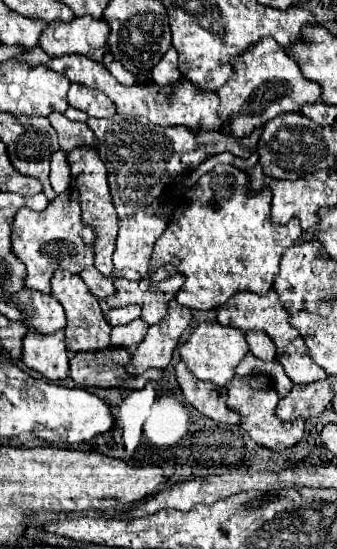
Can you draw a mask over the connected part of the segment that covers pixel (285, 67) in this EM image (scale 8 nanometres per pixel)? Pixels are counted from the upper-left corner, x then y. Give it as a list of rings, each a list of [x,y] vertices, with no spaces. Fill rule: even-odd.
[[[263,38],[263,42],[255,44],[255,50],[247,50],[247,54],[243,54],[243,58],[239,58],[239,62],[235,62],[235,78],[231,78],[231,82],[227,82],[227,86],[221,86],[217,90],[217,94],[221,98],[221,108],[219,108],[221,120],[231,118],[229,128],[223,126],[221,132],[229,130],[233,136],[247,136],[253,132],[253,128],[259,128],[263,122],[275,118],[277,114],[299,112],[301,106],[315,104],[321,98],[321,88],[317,82],[309,82],[301,74],[299,64],[287,54],[287,50],[283,46],[279,46],[279,42],[275,42],[273,38]]]

